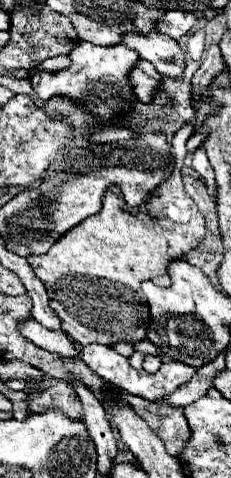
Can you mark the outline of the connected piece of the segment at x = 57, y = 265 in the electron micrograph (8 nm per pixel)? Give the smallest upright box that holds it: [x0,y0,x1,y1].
[27,171,205,347]

